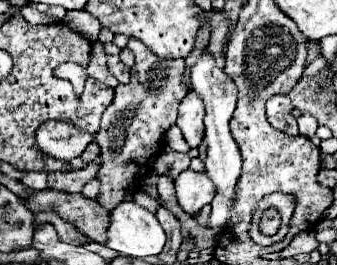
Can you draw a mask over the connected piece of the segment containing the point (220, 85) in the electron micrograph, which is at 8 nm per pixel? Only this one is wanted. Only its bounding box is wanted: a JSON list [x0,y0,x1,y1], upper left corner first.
[192,52,242,228]

